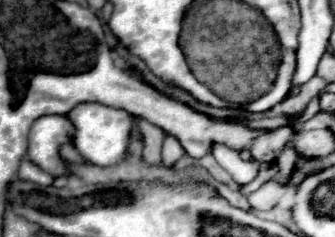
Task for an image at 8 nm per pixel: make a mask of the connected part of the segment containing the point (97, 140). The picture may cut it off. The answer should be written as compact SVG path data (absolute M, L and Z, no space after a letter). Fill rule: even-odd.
M84 102L84 104L78 104L74 110L70 110L68 118L76 126L74 146L86 160L90 160L96 166L112 166L124 158L128 142L130 142L130 132L132 132L130 114L126 114L124 110L118 110L118 108Z

